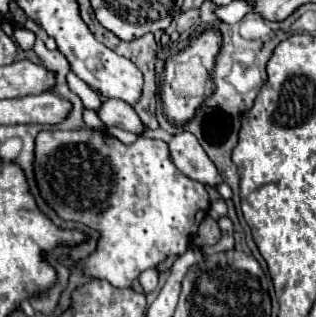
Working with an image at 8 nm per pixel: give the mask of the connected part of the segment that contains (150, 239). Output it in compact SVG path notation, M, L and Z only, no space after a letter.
M92 129L40 131L36 137L34 173L40 195L62 219L78 221L100 231L102 237L98 241L96 253L92 253L88 261L82 261L78 265L86 275L104 279L114 287L130 287L130 283L138 279L142 271L158 267L170 255L182 255L210 207L206 187L178 173L178 169L170 161L166 143L146 137L138 137L132 145L124 145L116 137L110 137L106 133L102 139L102 133Z

